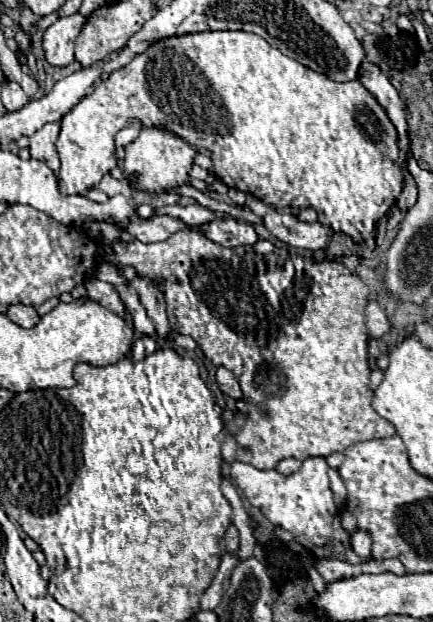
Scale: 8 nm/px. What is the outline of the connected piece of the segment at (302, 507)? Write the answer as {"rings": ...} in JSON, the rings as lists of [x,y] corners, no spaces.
{"rings":[[[307,458],[295,474],[283,476],[277,470],[257,470],[243,462],[231,464],[231,478],[243,490],[247,500],[261,508],[261,512],[275,524],[289,530],[297,542],[301,542],[315,558],[339,558],[351,546],[349,534],[339,522],[339,510],[333,502],[333,492],[329,490],[325,458]]]}

